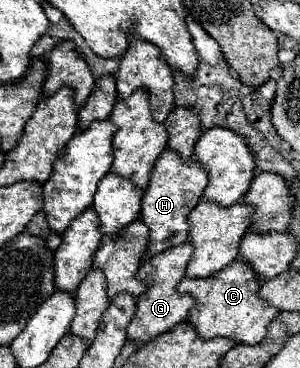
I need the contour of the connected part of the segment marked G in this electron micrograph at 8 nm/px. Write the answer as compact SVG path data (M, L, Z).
M186 241L178 247L162 251L160 255L154 255L152 259L142 263L138 277L146 281L146 291L144 291L144 295L136 297L136 313L134 313L132 321L128 323L128 339L136 341L136 343L152 341L154 337L158 337L164 331L170 331L174 325L182 323L188 317L188 311L190 311L194 299L188 293L178 293L176 287L184 277L190 255L192 255L192 245Z

